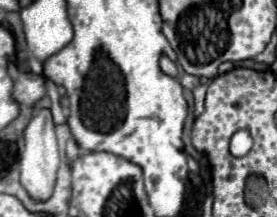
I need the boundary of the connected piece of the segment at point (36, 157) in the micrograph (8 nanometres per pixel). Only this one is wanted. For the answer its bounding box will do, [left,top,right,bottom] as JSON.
[18,108,60,200]

